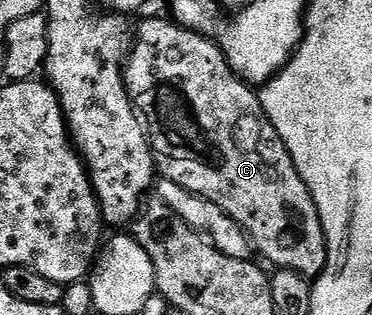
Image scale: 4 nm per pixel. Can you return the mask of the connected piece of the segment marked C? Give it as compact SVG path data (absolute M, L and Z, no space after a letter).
M149 19L136 28L131 54L129 54L124 66L124 79L132 103L138 108L145 120L145 130L151 140L151 151L155 155L155 165L162 178L181 185L181 189L189 189L189 193L197 193L201 197L213 201L213 205L221 205L221 209L225 209L225 213L229 213L229 217L233 217L239 225L247 230L247 236L250 237L252 246L258 251L258 254L260 251L272 263L272 268L296 271L308 277L322 275L323 270L327 268L327 238L323 232L321 217L317 213L317 205L313 201L301 173L297 173L297 165L293 161L285 141L281 141L277 129L273 129L258 94L236 75L235 70L227 64L223 50L212 39L206 39L203 35L199 35L186 27L181 27L169 19L168 21Z

